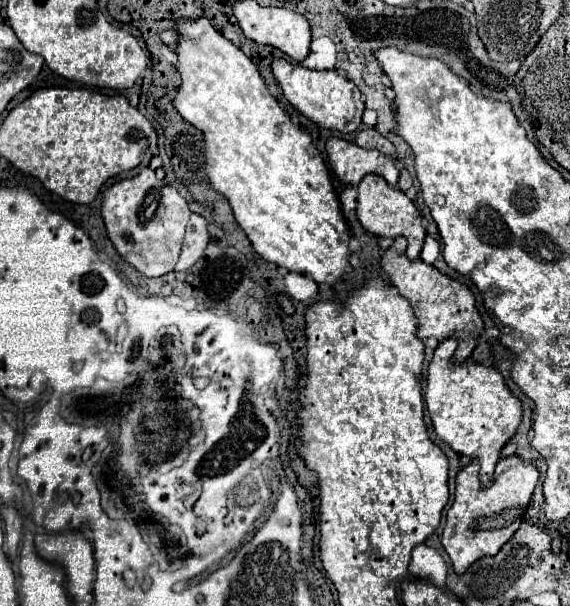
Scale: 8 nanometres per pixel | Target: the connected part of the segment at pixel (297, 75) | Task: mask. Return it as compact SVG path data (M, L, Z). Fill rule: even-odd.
M275 59L271 63L271 71L279 81L283 95L287 101L297 107L307 119L315 121L323 129L335 129L341 133L353 133L361 125L363 101L357 85L345 77L341 77L335 69L331 71L313 71L303 67L301 63L293 63L287 59Z

